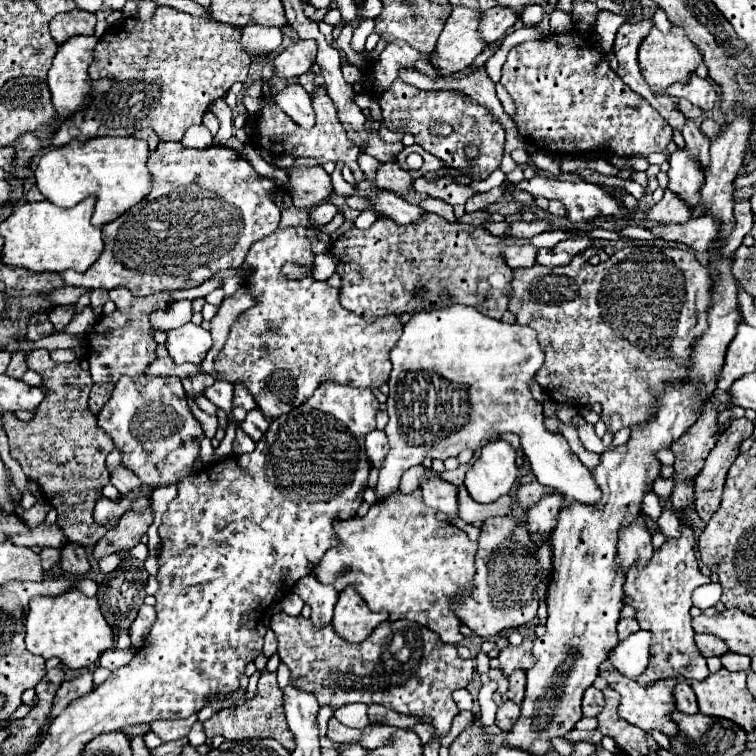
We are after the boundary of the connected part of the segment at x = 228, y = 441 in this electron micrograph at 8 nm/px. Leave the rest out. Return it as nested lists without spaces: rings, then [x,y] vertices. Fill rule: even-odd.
[[[230,426],[230,428],[226,428],[226,438],[220,442],[220,448],[216,450],[216,456],[218,458],[226,458],[226,456],[230,456],[232,454],[232,442],[234,442],[234,426]]]

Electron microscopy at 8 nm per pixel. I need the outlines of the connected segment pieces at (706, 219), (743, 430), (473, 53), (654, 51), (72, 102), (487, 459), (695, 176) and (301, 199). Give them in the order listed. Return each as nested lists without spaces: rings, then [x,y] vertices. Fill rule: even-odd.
[[[702,216],[696,220],[688,220],[684,224],[666,224],[666,226],[656,226],[650,228],[656,236],[662,236],[664,240],[674,240],[690,246],[692,250],[706,252],[710,250],[710,240],[718,236],[718,224],[710,220],[710,216]]]
[[[748,418],[732,420],[728,430],[720,436],[714,450],[706,458],[702,472],[696,476],[694,480],[696,512],[704,522],[708,522],[714,516],[714,512],[720,508],[726,474],[738,456],[740,444],[752,436],[752,430],[754,424]]]
[[[454,6],[436,42],[438,58],[428,60],[438,76],[450,76],[464,70],[486,48],[478,34],[478,24],[480,14],[476,10]]]
[[[672,26],[668,34],[660,32],[658,28],[652,28],[638,48],[640,72],[650,84],[652,92],[664,92],[674,82],[686,82],[690,74],[696,72],[700,62],[702,62],[702,54],[696,50],[696,46],[686,38],[684,30],[678,26]]]
[[[74,36],[58,48],[52,68],[48,70],[48,86],[52,92],[52,102],[62,120],[72,118],[76,112],[84,110],[90,104],[90,76],[88,68],[94,62],[94,46],[98,44],[96,36]]]
[[[494,440],[482,448],[480,458],[466,472],[464,484],[476,502],[488,504],[508,494],[516,476],[516,452],[508,442]]]
[[[686,148],[676,150],[670,154],[670,170],[668,170],[668,190],[672,190],[676,196],[682,196],[690,208],[698,206],[698,188],[702,188],[702,168],[698,162],[694,162]]]
[[[300,166],[284,170],[290,178],[290,196],[296,208],[314,208],[332,192],[330,176],[320,166]]]

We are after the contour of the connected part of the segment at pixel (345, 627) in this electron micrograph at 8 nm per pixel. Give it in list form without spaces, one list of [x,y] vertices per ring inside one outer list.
[[[348,586],[338,596],[332,626],[344,640],[362,642],[384,620],[388,620],[386,612],[372,612],[360,598],[360,594],[352,586]]]

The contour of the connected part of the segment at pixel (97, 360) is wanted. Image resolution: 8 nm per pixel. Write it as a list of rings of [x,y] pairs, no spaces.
[[[114,288],[109,290],[109,297],[118,310],[110,316],[102,316],[94,330],[88,334],[88,362],[90,362],[90,374],[94,380],[92,392],[90,392],[90,410],[98,414],[102,406],[108,402],[116,382],[122,376],[140,376],[144,374],[146,366],[156,358],[156,342],[152,340],[154,328],[150,326],[150,312],[158,308],[166,308],[170,304],[170,292],[158,292],[146,298],[136,298],[126,288]]]

